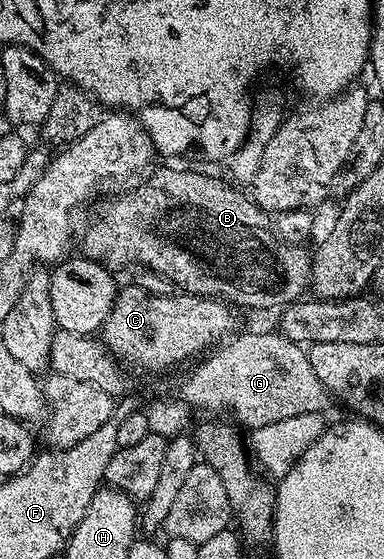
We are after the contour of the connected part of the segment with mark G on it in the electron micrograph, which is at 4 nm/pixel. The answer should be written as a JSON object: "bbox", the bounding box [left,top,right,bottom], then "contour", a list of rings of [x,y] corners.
{"bbox":[180,332,332,431],"contour":[[[279,332],[237,334],[235,333],[229,340],[223,341],[216,349],[207,353],[203,357],[207,358],[183,380],[180,398],[187,407],[195,406],[198,410],[207,410],[210,413],[207,415],[210,416],[231,414],[226,416],[233,419],[239,427],[246,426],[247,431],[264,428],[264,424],[276,424],[276,420],[288,420],[288,416],[321,415],[322,410],[329,408],[332,395],[326,391],[324,384],[320,384],[316,372],[312,372],[309,353],[301,345]]]}

